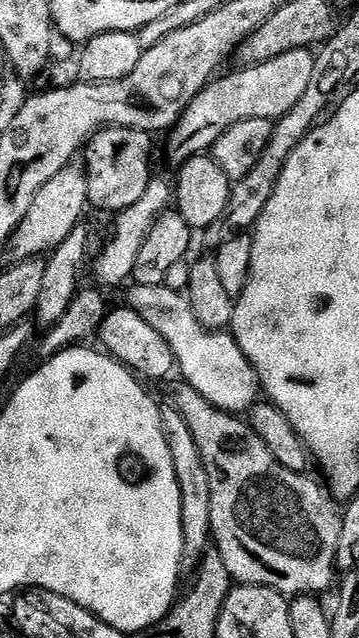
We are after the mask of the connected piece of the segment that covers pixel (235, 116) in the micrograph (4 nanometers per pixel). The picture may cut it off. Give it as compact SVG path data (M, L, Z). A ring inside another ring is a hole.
M319 52L298 53L290 55L288 59L282 59L278 63L262 63L261 65L250 65L237 68L237 73L232 73L229 77L225 75L217 76L194 100L188 104L186 111L180 116L180 120L172 126L168 137L168 157L176 164L176 167L183 167L189 161L207 154L208 148L215 146L223 138L224 133L230 127L234 127L239 121L249 121L255 117L264 117L267 121L285 122L290 120L314 95L314 87L318 87L320 78L320 66L322 57Z

